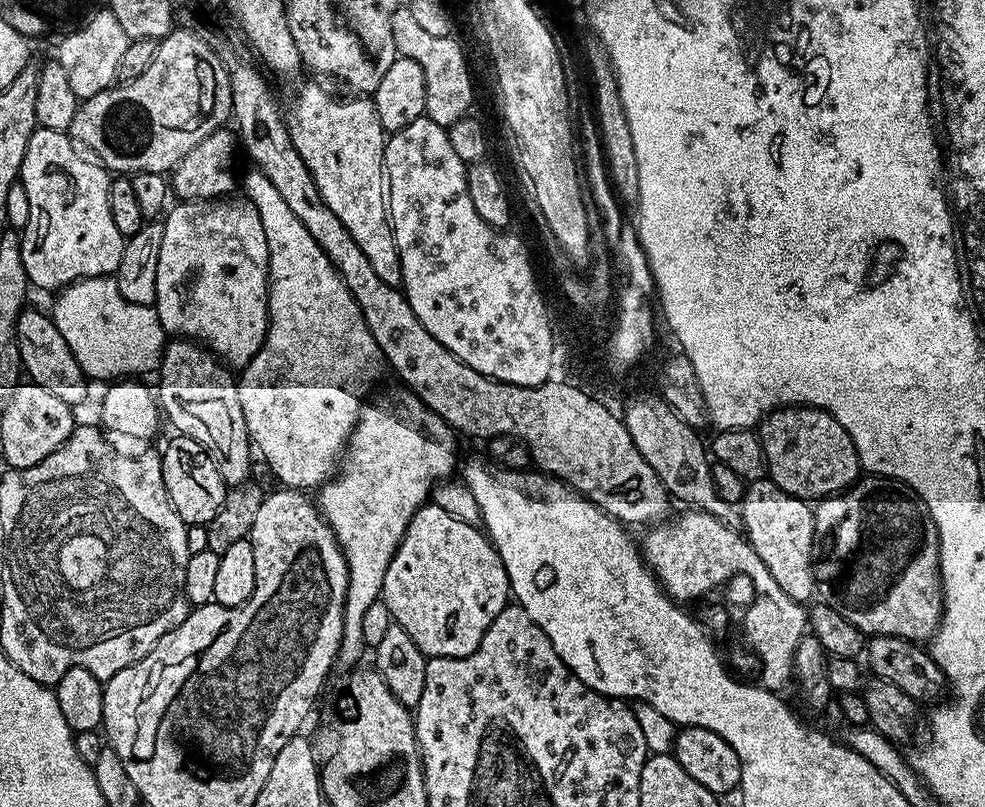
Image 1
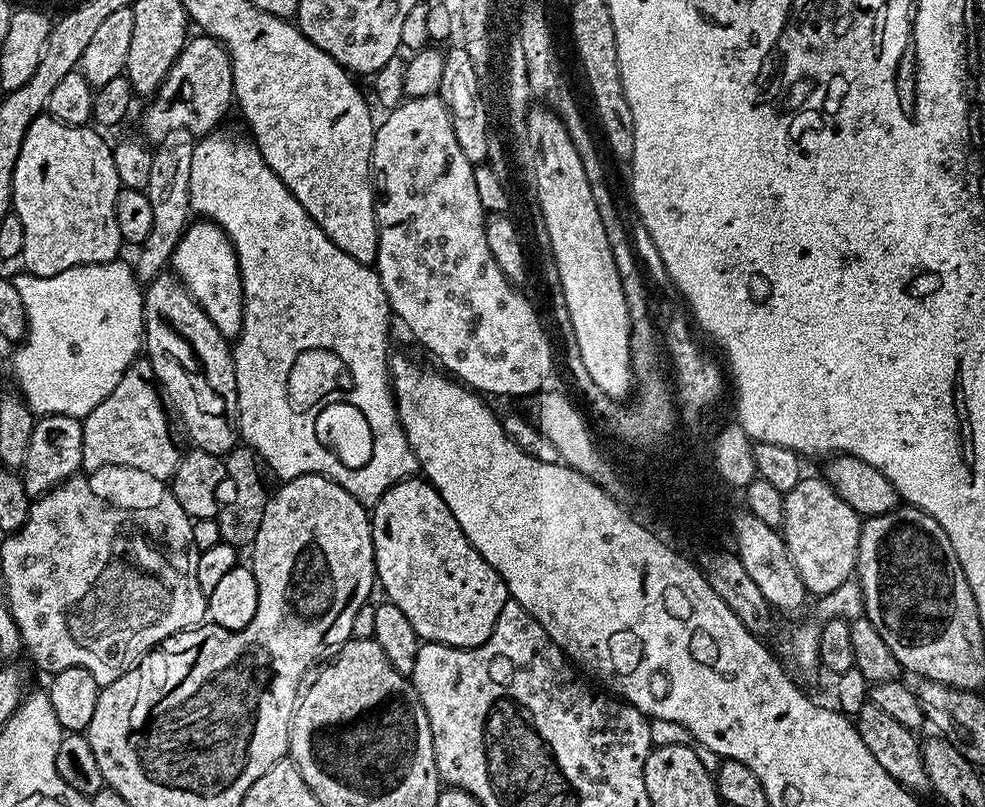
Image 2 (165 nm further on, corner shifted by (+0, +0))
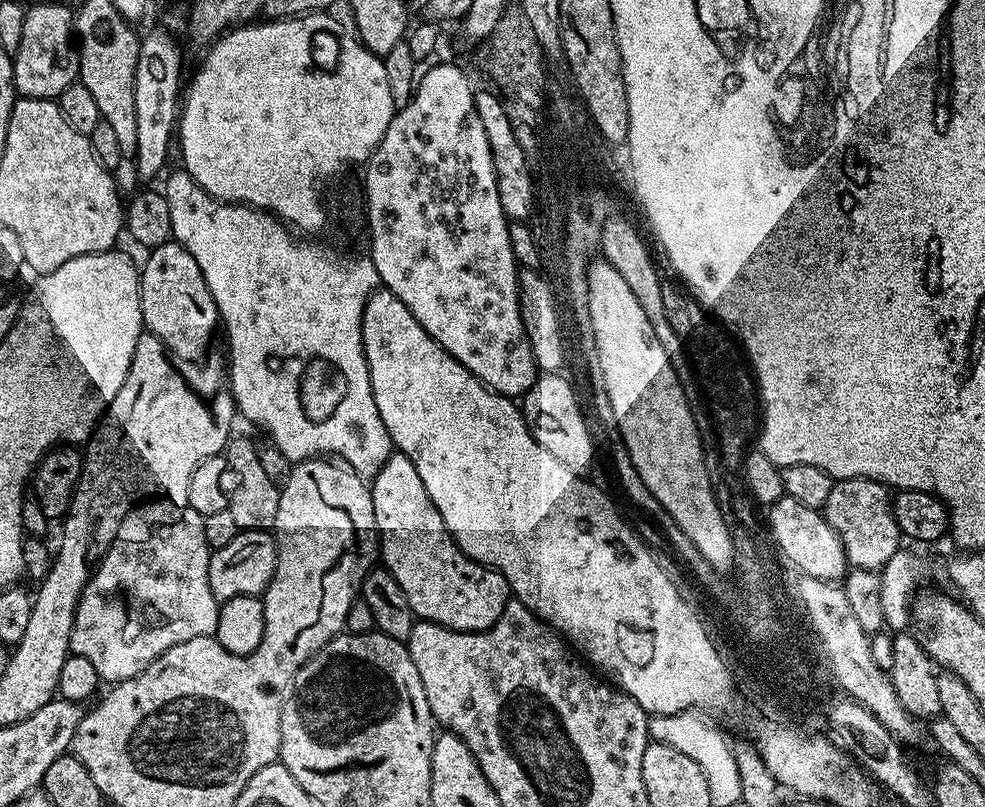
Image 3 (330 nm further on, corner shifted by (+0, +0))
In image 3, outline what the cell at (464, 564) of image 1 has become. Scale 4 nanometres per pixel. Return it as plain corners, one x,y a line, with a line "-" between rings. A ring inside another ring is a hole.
393,451
370,481
378,556
383,567
402,586
413,617
441,624
455,632
483,632
491,628
510,599
504,575
495,568
480,564
456,545
442,514
434,506
414,462
404,452

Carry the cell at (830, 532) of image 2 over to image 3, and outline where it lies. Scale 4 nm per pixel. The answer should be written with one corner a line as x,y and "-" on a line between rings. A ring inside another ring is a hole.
853,478
850,480
837,479
830,490
830,498
826,498
822,515
828,524
838,534
841,543
844,544
845,561
852,568
867,568
869,570
883,569
890,558
902,548
902,535
898,522
892,513
892,500
889,489
878,480
866,480
863,478

